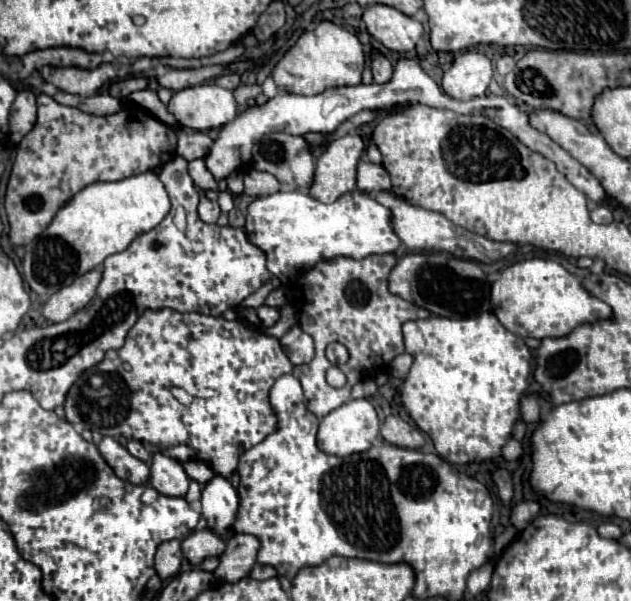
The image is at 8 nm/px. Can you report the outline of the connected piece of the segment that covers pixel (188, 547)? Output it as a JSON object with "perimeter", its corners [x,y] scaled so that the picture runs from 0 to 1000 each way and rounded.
{"perimeter":[[[320,879],[304,885],[295,899],[288,899],[288,918],[304,938],[317,938],[330,925],[352,925],[358,902],[345,895],[336,882]]]}

